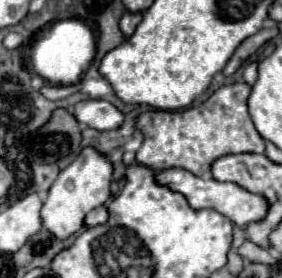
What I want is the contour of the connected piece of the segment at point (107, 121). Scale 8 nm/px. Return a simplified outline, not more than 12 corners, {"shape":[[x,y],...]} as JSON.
{"shape":[[105,99],[75,105],[79,123],[97,131],[117,129],[123,113]]}

